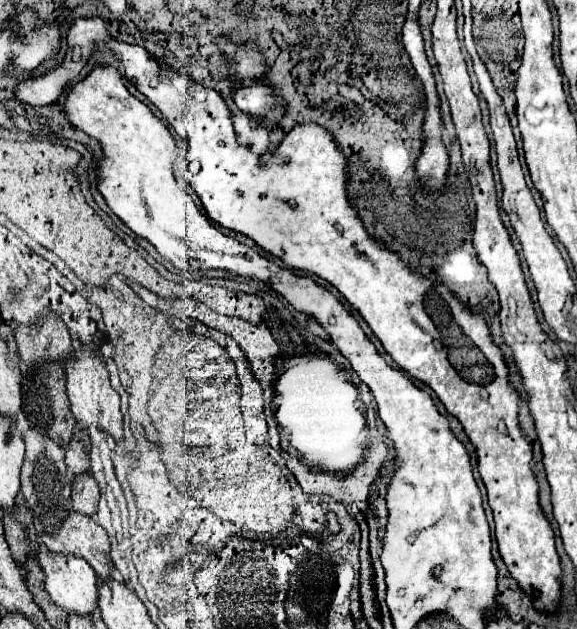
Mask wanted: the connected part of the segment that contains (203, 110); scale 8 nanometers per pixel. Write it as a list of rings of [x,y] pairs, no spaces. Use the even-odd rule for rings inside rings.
[[[78,18],[72,28],[68,30],[68,54],[62,66],[58,66],[54,72],[48,72],[38,78],[30,78],[22,82],[16,90],[16,96],[32,106],[50,106],[56,104],[64,86],[72,82],[90,62],[90,54],[98,48],[98,44],[110,44],[110,50],[120,58],[124,70],[130,66],[134,68],[136,76],[126,76],[128,80],[134,80],[134,86],[138,92],[146,94],[148,100],[160,108],[162,116],[168,120],[168,124],[174,126],[174,130],[188,142],[188,182],[196,190],[196,194],[202,200],[202,206],[206,214],[218,222],[220,226],[234,230],[238,234],[244,234],[252,238],[262,250],[270,252],[272,256],[280,258],[288,268],[302,270],[308,274],[316,274],[318,278],[324,278],[330,282],[348,302],[352,308],[358,310],[358,314],[364,318],[364,322],[372,328],[374,336],[382,342],[384,350],[390,354],[390,358],[410,376],[430,386],[438,400],[446,406],[446,410],[460,420],[464,426],[466,436],[476,448],[478,456],[478,472],[484,480],[488,502],[494,512],[496,522],[496,540],[498,550],[508,566],[512,578],[524,588],[532,598],[536,600],[534,606],[542,610],[554,610],[558,606],[560,598],[560,560],[554,548],[554,532],[550,522],[544,518],[540,506],[538,506],[538,484],[530,468],[532,460],[532,446],[524,440],[520,426],[518,426],[518,394],[508,386],[508,370],[504,364],[502,352],[494,346],[492,336],[488,332],[488,322],[482,316],[476,316],[468,312],[460,300],[456,300],[446,288],[432,286],[432,282],[416,276],[396,254],[388,252],[386,246],[372,240],[366,230],[362,228],[362,222],[358,220],[358,214],[350,208],[344,192],[346,182],[346,160],[342,152],[338,152],[338,146],[330,140],[330,134],[324,132],[318,124],[300,124],[296,126],[276,148],[276,152],[270,156],[268,162],[262,162],[256,154],[252,154],[246,146],[240,146],[236,142],[230,110],[226,108],[222,96],[214,90],[206,90],[204,86],[196,84],[190,76],[184,78],[170,70],[160,60],[154,60],[144,48],[132,48],[128,50],[126,42],[112,40],[104,28],[104,20],[100,18]],[[428,294],[440,294],[446,296],[452,304],[458,304],[460,310],[460,328],[462,332],[480,348],[480,352],[486,356],[486,360],[494,368],[494,380],[488,384],[472,384],[464,380],[454,366],[448,362],[448,350],[440,340],[440,330],[434,324],[434,316],[428,312],[426,298]],[[504,418],[506,430],[498,430],[498,422]]]

